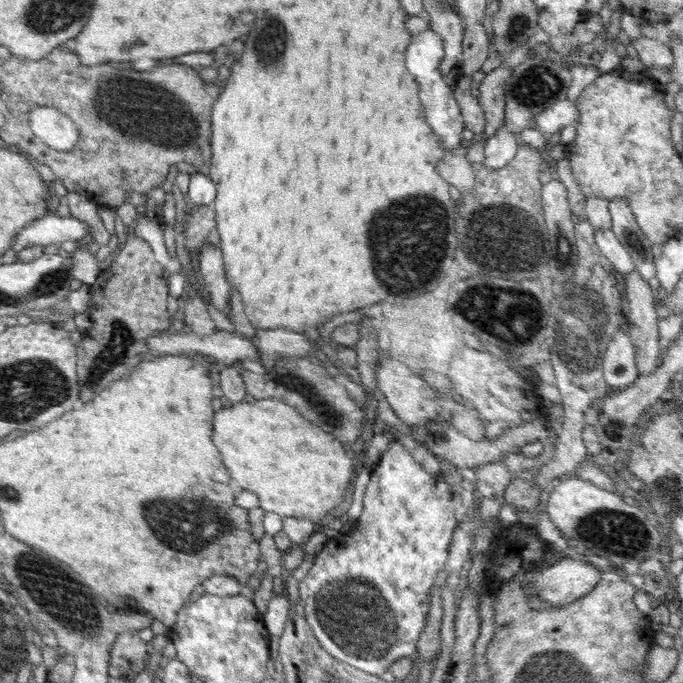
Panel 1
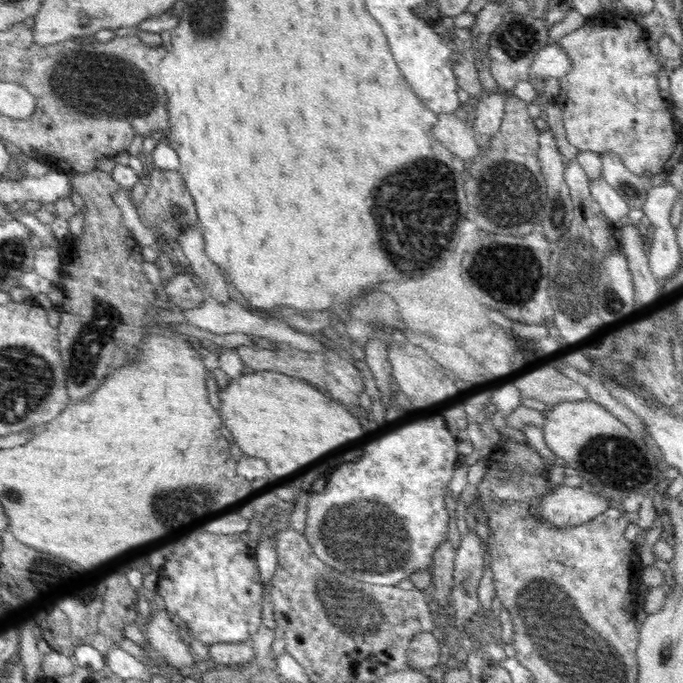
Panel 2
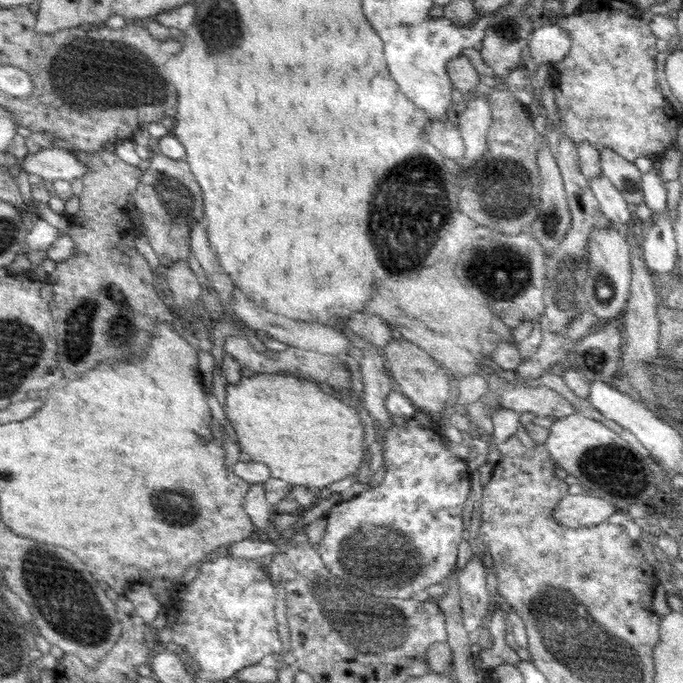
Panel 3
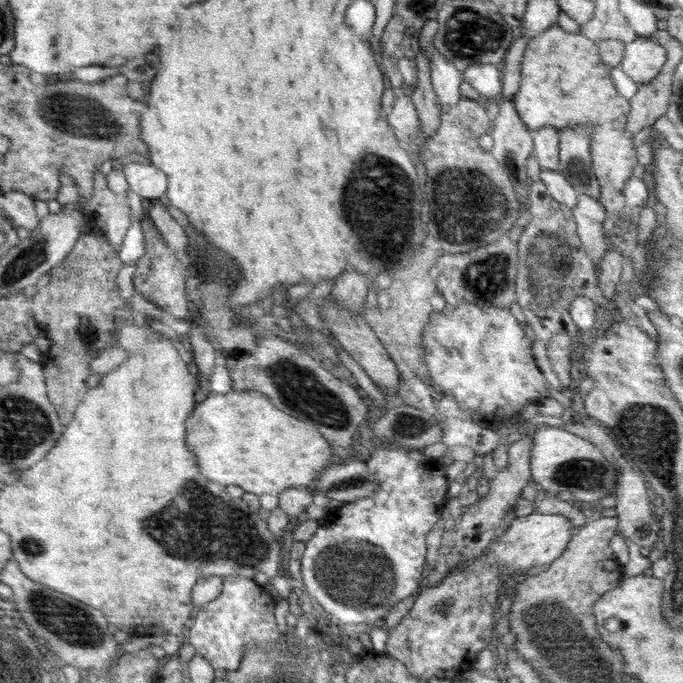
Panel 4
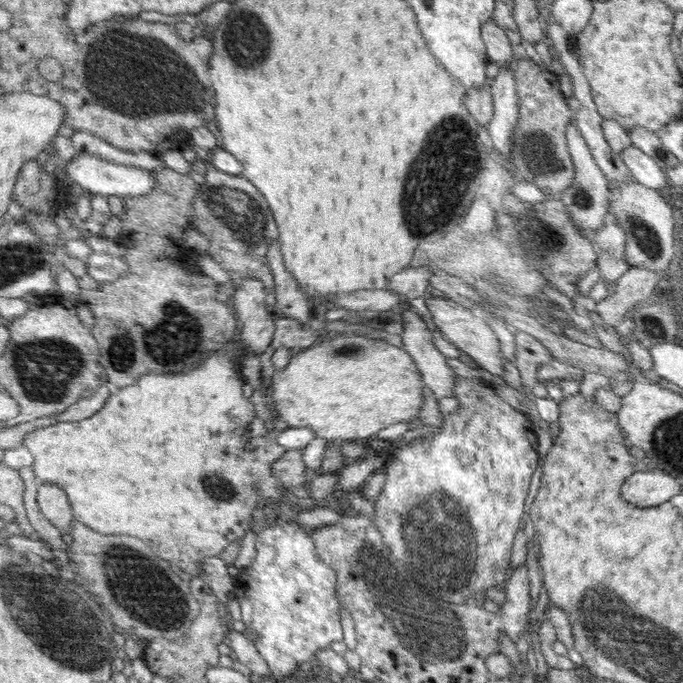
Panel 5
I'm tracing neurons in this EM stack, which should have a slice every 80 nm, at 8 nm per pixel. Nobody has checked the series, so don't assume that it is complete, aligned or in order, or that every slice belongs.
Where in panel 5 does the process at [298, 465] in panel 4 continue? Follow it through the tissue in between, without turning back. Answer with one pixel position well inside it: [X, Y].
[358, 387]

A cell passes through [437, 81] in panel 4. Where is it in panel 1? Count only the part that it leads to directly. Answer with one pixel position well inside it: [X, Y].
[501, 148]

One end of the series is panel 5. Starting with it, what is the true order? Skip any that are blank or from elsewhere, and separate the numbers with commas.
5, 3, 2, 1, 4

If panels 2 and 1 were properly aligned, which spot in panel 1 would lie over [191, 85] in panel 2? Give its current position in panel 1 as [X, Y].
[241, 123]

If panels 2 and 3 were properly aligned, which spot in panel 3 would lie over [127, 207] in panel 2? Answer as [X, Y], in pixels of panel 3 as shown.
[126, 186]

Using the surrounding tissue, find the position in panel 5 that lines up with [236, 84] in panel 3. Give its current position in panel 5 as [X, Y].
[268, 86]

